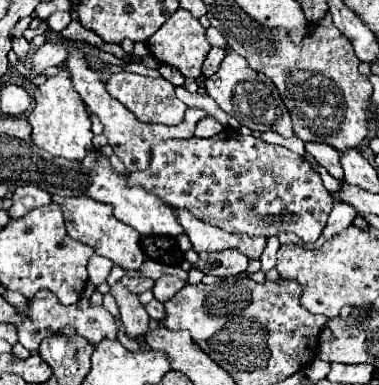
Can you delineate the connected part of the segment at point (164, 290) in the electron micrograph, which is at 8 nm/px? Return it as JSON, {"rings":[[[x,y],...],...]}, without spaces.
{"rings":[[[164,275],[164,277],[156,279],[152,292],[158,301],[168,301],[168,299],[174,295],[174,291],[182,289],[184,285],[186,285],[186,283],[184,283],[180,277],[174,277],[174,275]]]}

